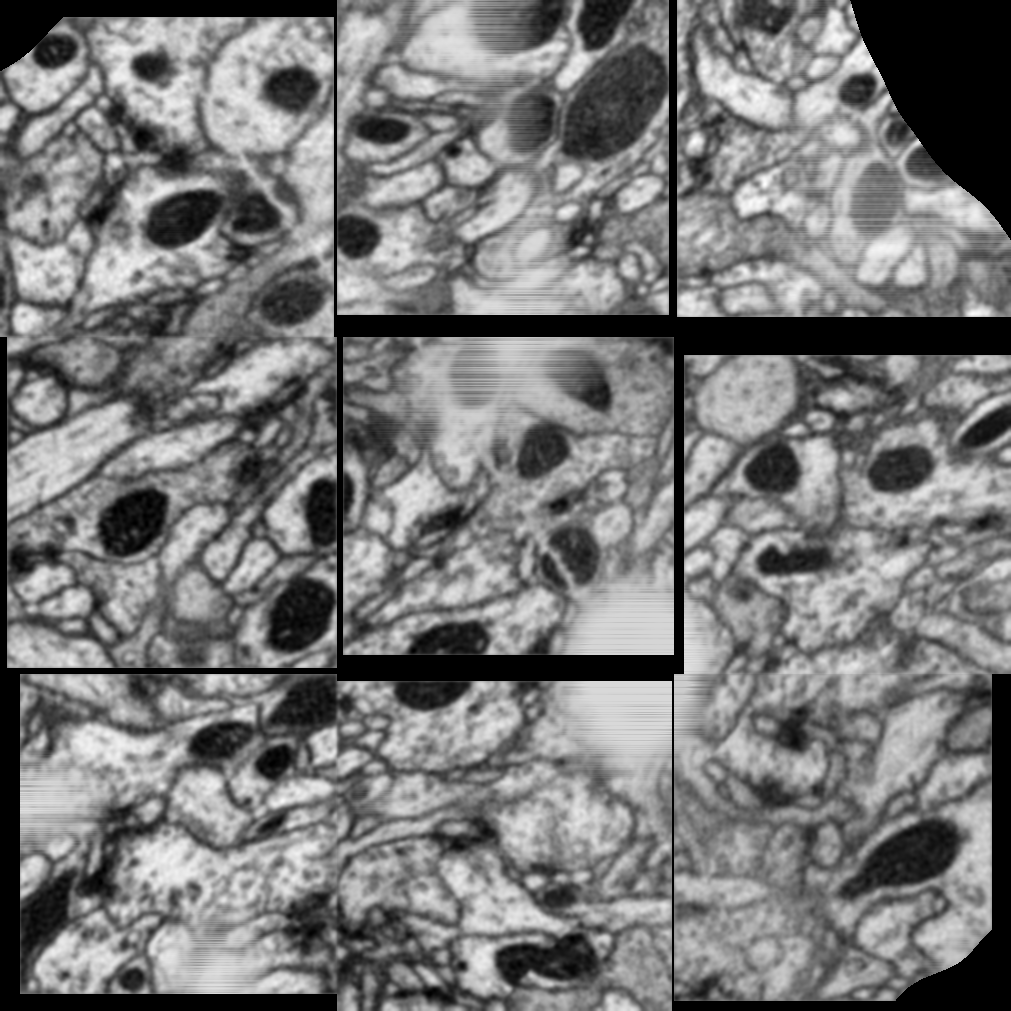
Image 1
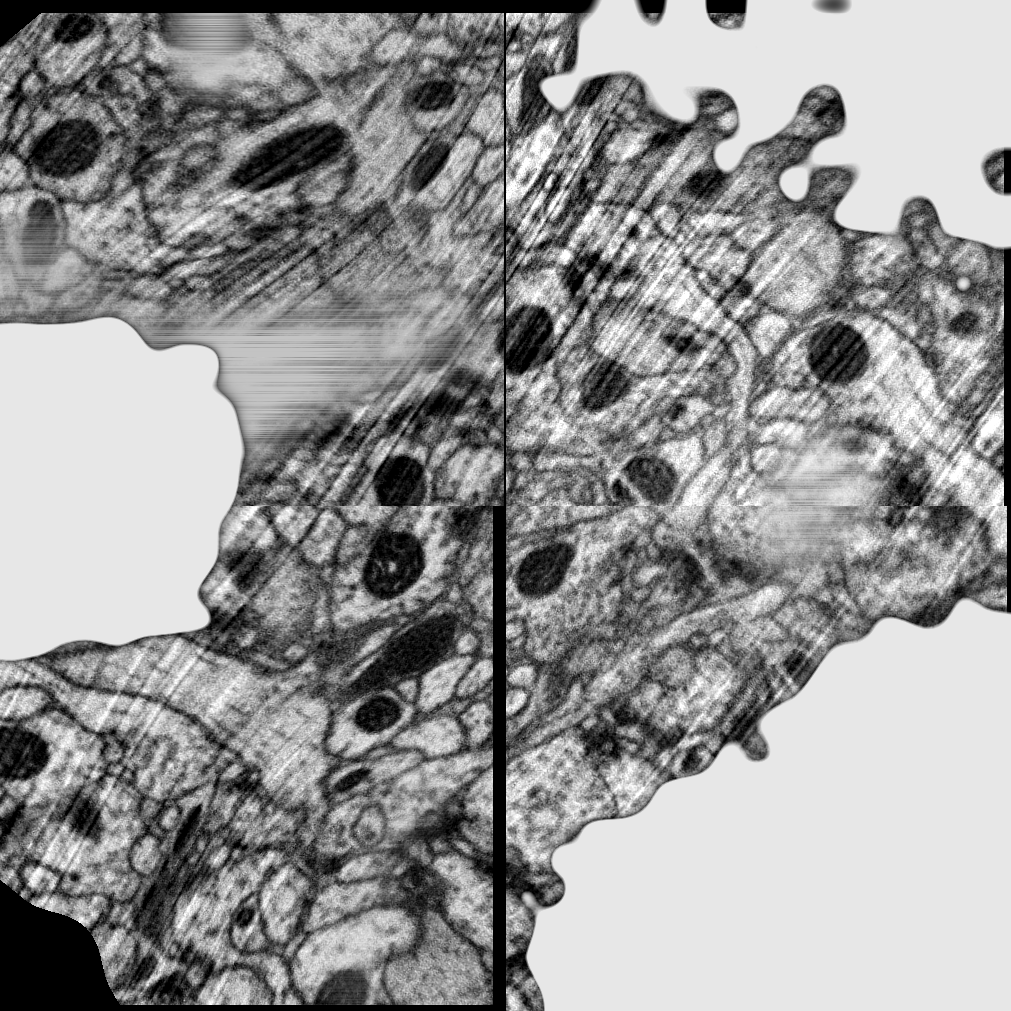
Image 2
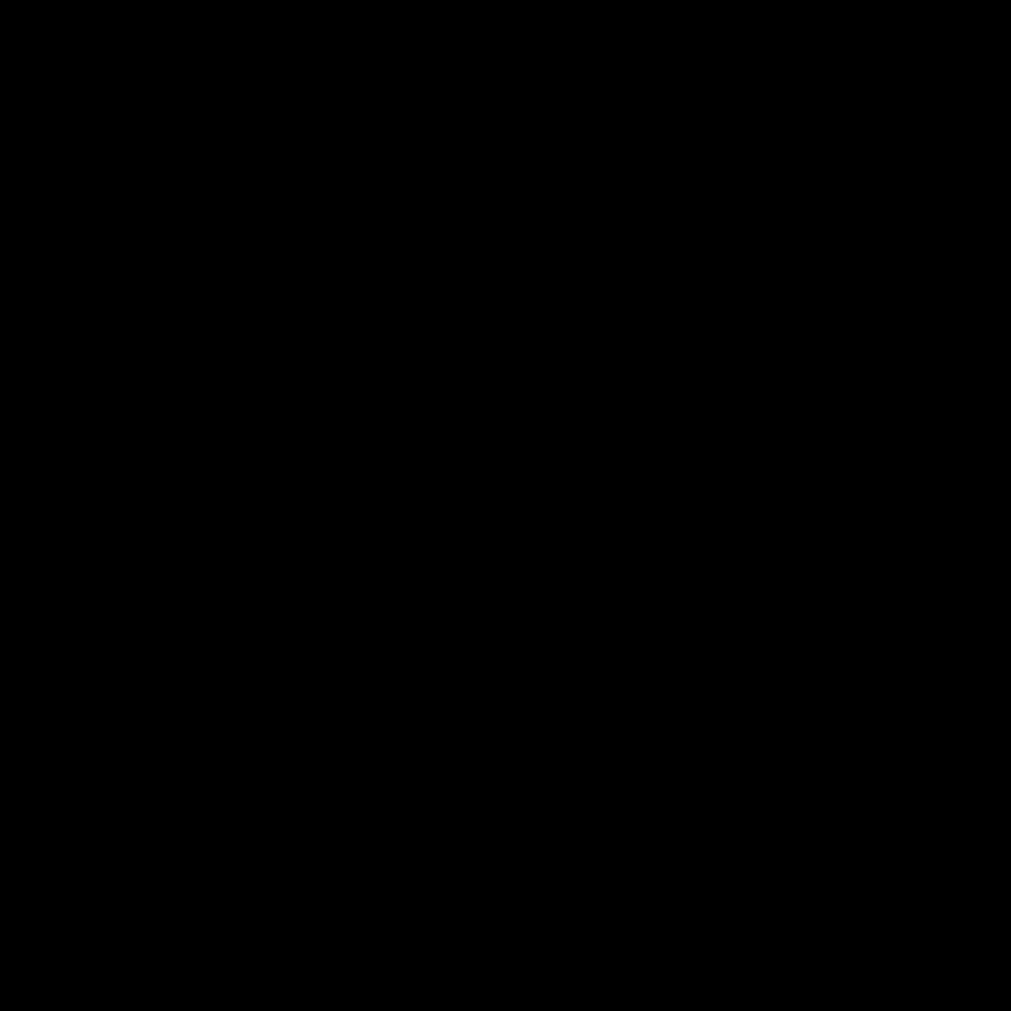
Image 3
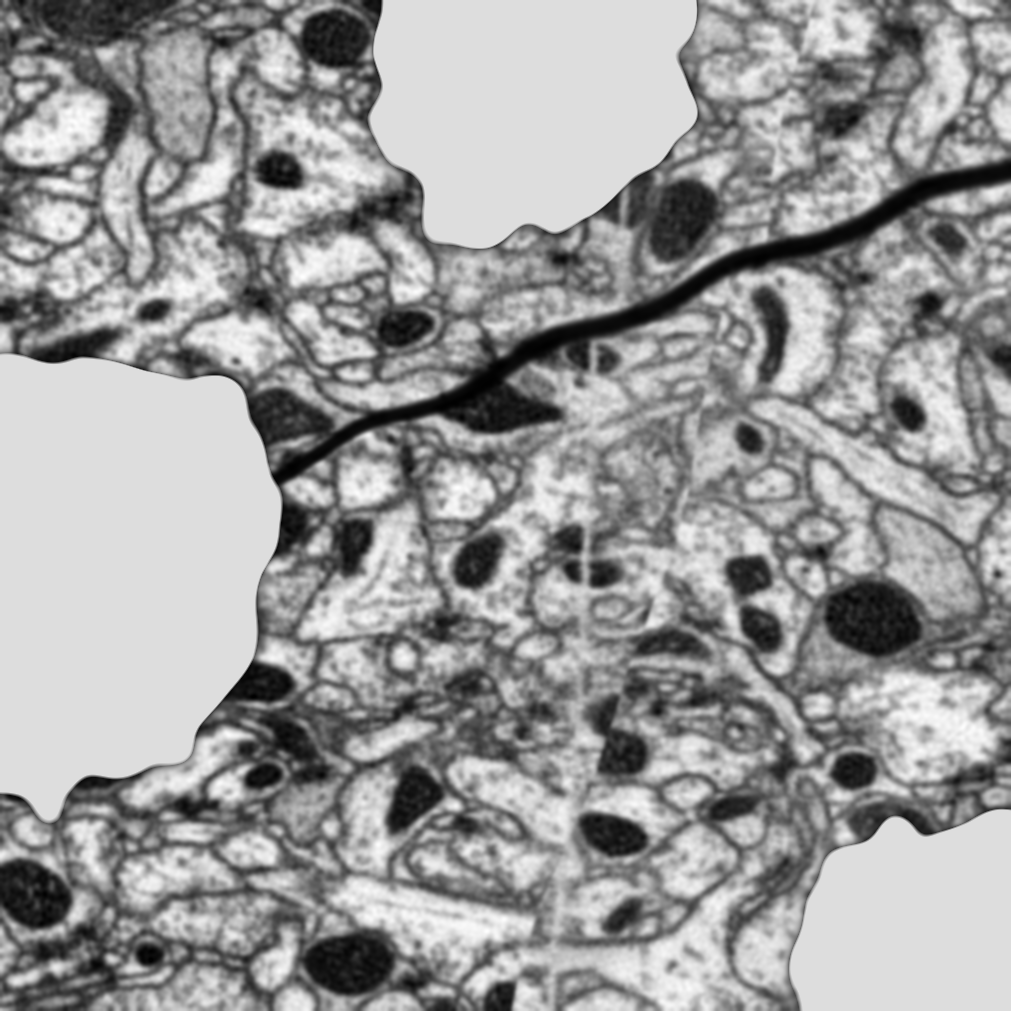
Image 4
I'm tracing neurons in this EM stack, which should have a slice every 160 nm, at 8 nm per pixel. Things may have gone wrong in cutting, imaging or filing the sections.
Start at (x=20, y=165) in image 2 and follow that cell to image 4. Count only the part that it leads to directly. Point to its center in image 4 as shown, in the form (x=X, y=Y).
(x=289, y=1008)

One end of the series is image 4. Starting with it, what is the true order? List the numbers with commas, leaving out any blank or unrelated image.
4, 2, 1

